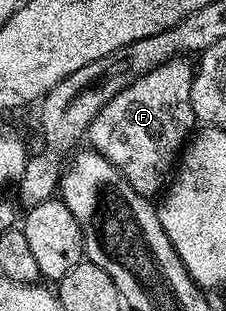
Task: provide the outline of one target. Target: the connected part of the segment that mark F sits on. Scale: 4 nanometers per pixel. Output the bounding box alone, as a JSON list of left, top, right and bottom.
[86,59,197,198]

